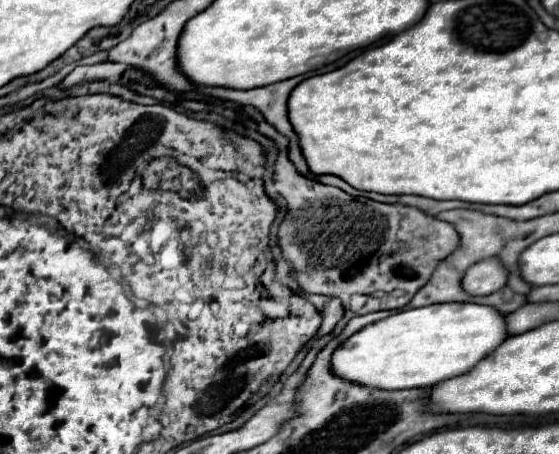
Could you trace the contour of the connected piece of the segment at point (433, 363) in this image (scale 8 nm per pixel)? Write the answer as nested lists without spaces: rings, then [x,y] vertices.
[[[432,304],[416,310],[402,310],[384,320],[372,322],[346,338],[330,358],[330,370],[338,378],[380,390],[400,390],[400,388],[430,388],[442,380],[466,374],[476,366],[484,356],[488,356],[500,342],[506,340],[504,334],[504,316],[490,306],[480,304]]]

